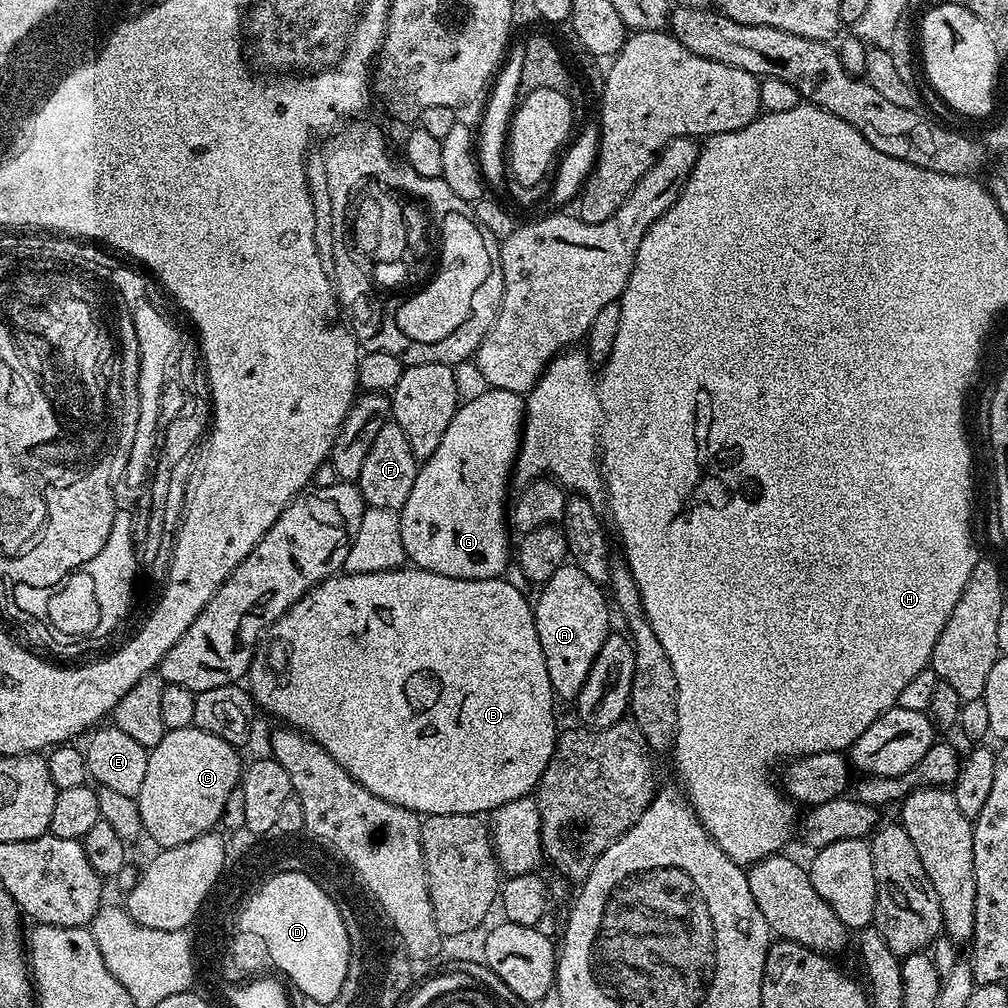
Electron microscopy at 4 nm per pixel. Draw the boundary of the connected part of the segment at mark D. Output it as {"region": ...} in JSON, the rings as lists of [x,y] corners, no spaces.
{"region":[[[279,876],[273,878],[270,884],[258,890],[256,900],[246,905],[242,914],[242,922],[251,931],[260,932],[264,940],[270,942],[273,956],[278,957],[277,969],[284,970],[292,979],[291,987],[300,991],[301,997],[317,999],[318,1002],[328,1003],[337,998],[342,984],[346,981],[348,955],[351,946],[348,944],[346,926],[336,916],[336,908],[328,905],[328,900],[322,898],[320,886],[307,884],[304,876]]]}

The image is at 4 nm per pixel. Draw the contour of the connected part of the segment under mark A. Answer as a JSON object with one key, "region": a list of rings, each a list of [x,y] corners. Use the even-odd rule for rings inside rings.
{"region":[[[571,562],[554,571],[539,592],[540,597],[534,600],[534,611],[538,642],[542,642],[542,654],[546,658],[546,674],[550,674],[553,693],[561,701],[572,702],[582,690],[594,660],[609,636],[610,600],[601,585],[590,582],[590,578]]]}

